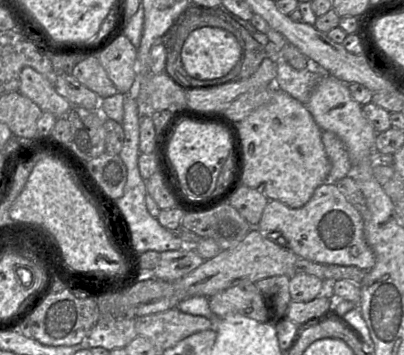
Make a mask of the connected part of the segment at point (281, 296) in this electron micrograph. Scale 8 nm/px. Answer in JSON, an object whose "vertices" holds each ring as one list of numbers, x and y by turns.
{"vertices":[[281,275,261,279,254,283,270,311,271,321,277,322,286,318,288,305,292,301,289,292,289,281,289,276]]}

